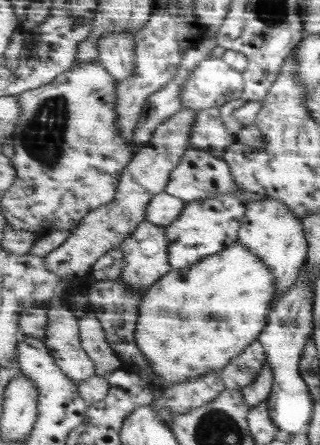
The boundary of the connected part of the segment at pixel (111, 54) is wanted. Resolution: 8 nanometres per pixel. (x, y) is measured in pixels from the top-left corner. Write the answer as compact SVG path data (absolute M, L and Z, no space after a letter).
M111 33L103 35L98 44L99 58L106 69L117 79L124 82L137 72L136 33Z

